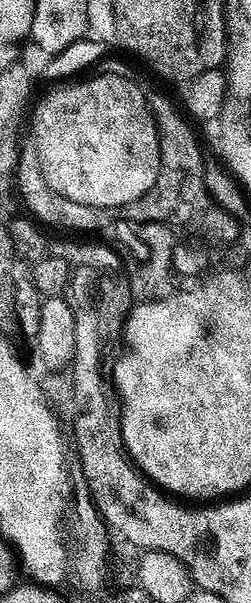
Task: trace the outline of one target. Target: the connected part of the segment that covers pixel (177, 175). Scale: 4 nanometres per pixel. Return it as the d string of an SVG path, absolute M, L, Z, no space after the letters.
M165 95L148 96L149 111L157 126L157 136L161 146L161 168L155 185L139 201L131 201L126 207L92 207L79 205L79 201L67 201L43 177L39 169L36 146L29 145L17 155L17 191L21 194L21 203L26 207L28 214L38 224L46 228L51 226L66 227L70 221L77 227L77 231L97 231L108 223L113 223L117 218L130 219L133 225L138 223L162 223L165 218L175 219L178 222L189 222L192 226L188 231L198 230L205 233L206 239L214 242L228 242L233 237L233 222L226 219L225 212L219 208L212 208L208 202L207 192L201 190L201 164L198 159L197 148L194 146L199 135L192 131L190 120L175 106Z

